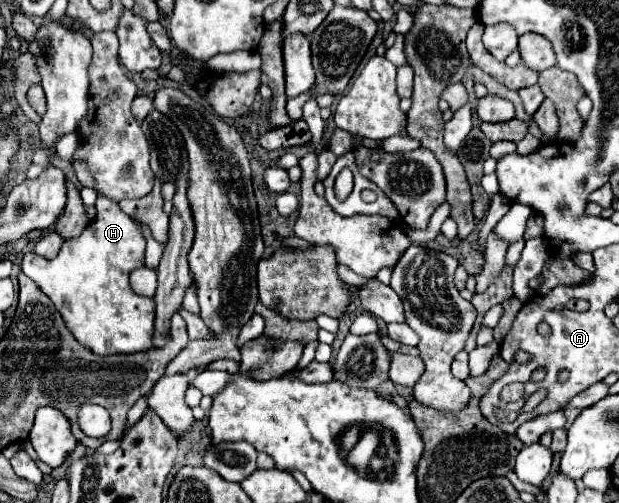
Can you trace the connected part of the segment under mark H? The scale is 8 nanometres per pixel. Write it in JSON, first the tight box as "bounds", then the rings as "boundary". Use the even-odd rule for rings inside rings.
{"bounds":[22,194,154,354],"boundary":[[[98,194],[96,200],[96,218],[86,226],[86,230],[76,238],[62,244],[60,254],[52,260],[40,258],[34,252],[24,254],[22,270],[28,278],[32,278],[40,290],[54,302],[58,312],[64,318],[64,324],[72,332],[72,336],[92,350],[94,354],[132,354],[132,352],[146,352],[154,348],[154,300],[138,296],[132,292],[128,276],[132,270],[144,266],[144,252],[146,252],[146,238],[142,234],[140,224],[122,212],[120,204],[110,200],[104,194]]]}

